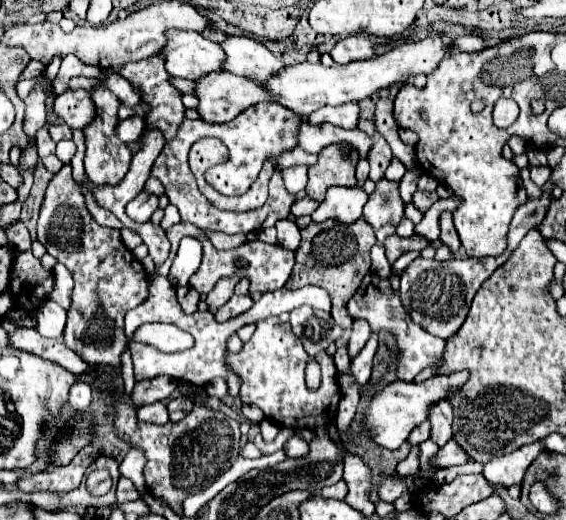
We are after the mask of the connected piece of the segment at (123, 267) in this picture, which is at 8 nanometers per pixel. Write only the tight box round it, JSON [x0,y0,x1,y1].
[37,164,149,368]

